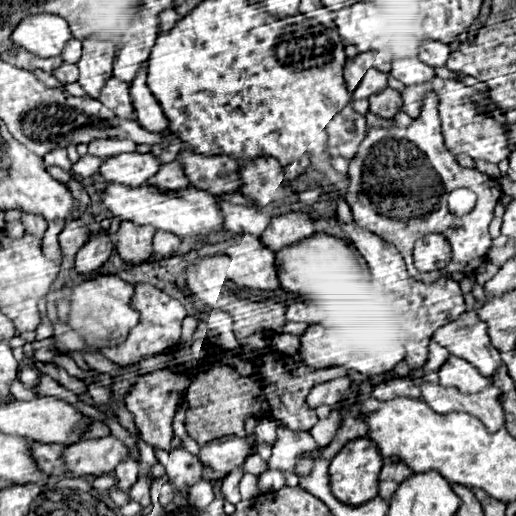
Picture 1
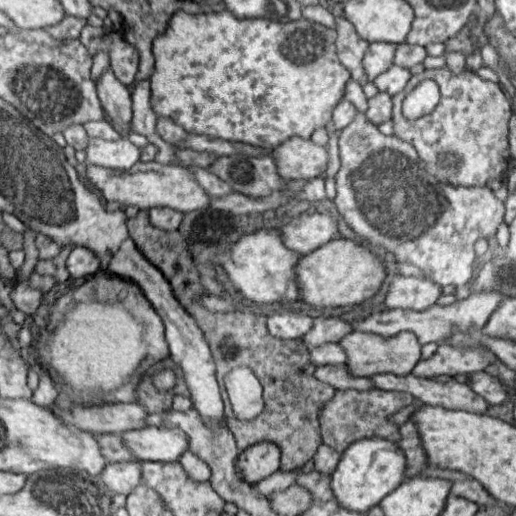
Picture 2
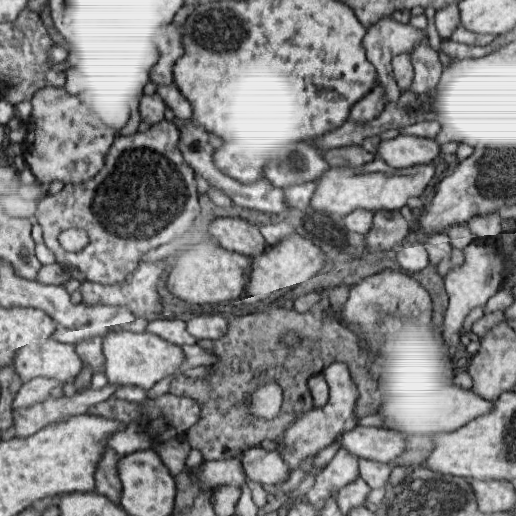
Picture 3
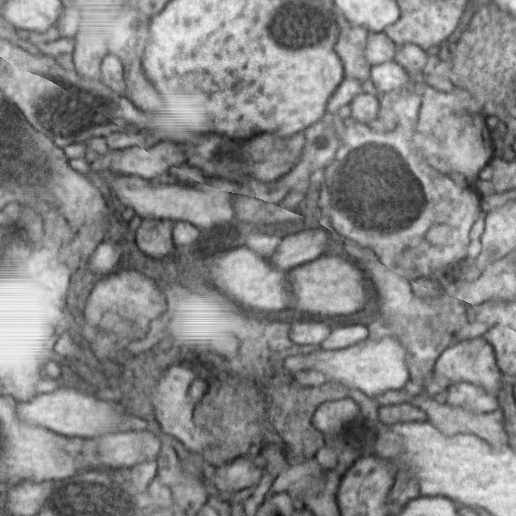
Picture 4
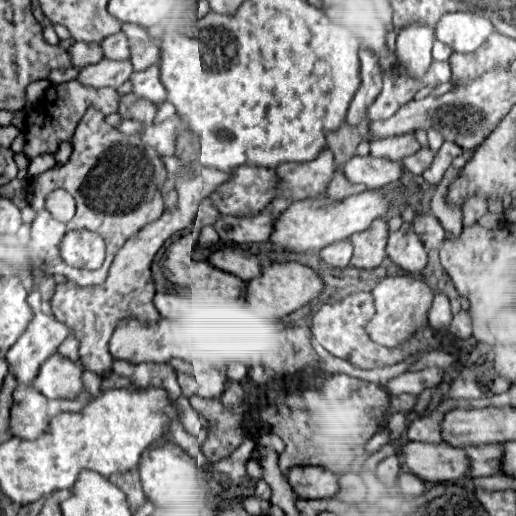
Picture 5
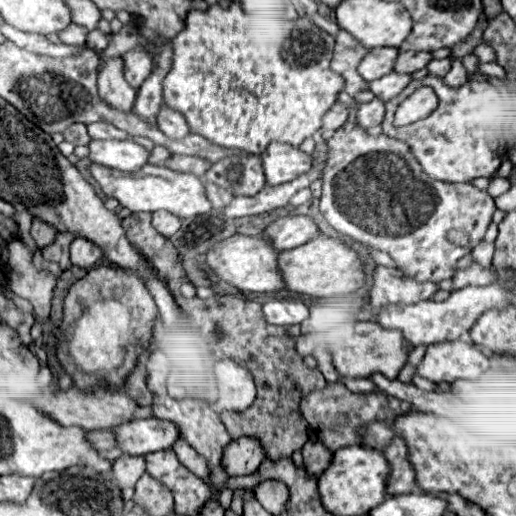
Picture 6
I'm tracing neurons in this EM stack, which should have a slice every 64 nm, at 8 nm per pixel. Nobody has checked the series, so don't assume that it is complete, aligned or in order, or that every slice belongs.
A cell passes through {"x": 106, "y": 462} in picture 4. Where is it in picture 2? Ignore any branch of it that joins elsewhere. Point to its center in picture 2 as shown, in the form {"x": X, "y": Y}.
{"x": 155, "y": 444}

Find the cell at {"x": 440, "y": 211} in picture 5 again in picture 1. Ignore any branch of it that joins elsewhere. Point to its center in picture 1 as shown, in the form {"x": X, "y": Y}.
{"x": 51, "y": 244}

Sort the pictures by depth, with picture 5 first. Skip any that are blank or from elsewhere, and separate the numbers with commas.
5, 1, 4, 3, 6, 2

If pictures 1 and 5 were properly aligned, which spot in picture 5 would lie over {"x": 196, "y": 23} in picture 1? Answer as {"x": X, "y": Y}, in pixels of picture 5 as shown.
{"x": 313, "y": 19}

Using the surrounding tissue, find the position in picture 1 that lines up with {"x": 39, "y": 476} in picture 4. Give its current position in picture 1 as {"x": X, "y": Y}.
{"x": 19, "y": 483}

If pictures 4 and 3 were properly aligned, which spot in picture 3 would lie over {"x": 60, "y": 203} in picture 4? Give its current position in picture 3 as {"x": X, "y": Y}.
{"x": 482, "y": 192}

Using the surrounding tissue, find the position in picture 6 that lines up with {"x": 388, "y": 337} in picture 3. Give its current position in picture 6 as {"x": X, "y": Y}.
{"x": 110, "y": 329}

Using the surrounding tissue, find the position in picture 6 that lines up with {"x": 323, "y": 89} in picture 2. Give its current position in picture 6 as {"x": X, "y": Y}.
{"x": 314, "y": 93}

